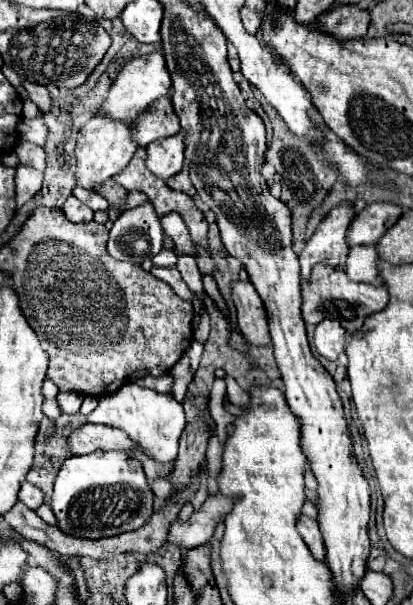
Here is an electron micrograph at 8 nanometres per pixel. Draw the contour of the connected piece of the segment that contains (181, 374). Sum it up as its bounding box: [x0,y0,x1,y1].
[170,355,194,404]

